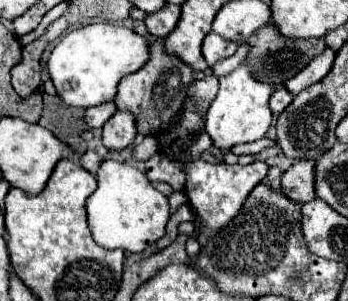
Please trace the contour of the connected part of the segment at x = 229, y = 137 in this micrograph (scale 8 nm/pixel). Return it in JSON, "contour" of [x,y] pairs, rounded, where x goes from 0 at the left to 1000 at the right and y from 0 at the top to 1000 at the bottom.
{"contour":[[[698,206],[658,252],[629,259],[629,279],[635,279],[629,306],[601,352],[595,405],[589,405],[589,439],[606,452],[612,485],[629,498],[664,498],[675,478],[733,472],[756,458],[779,419],[773,326],[784,312],[784,292],[773,279],[733,266],[716,239],[710,206]]]}

